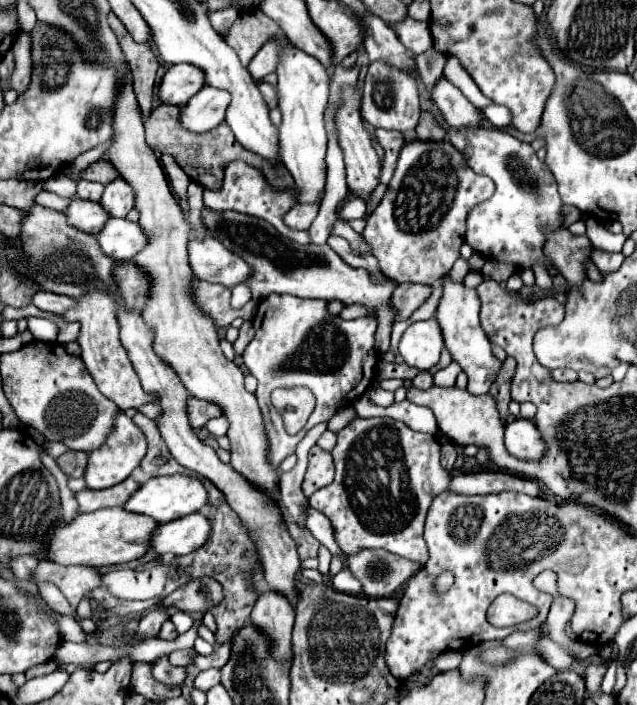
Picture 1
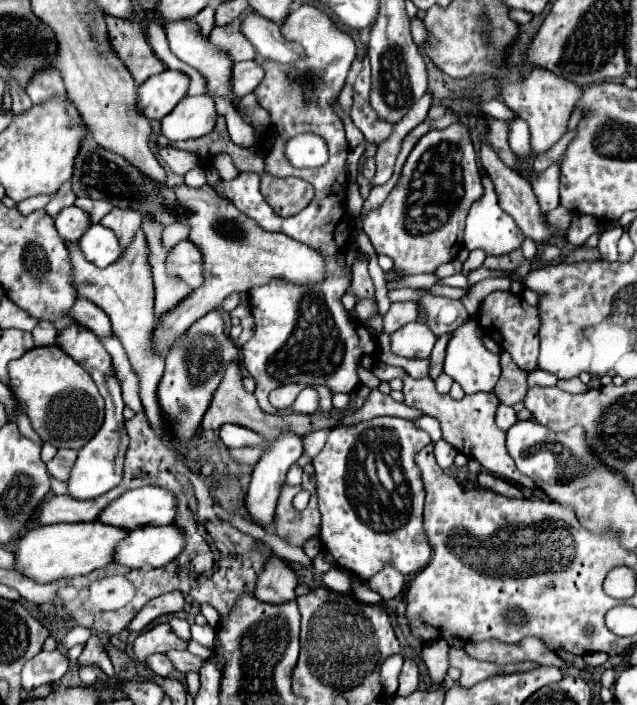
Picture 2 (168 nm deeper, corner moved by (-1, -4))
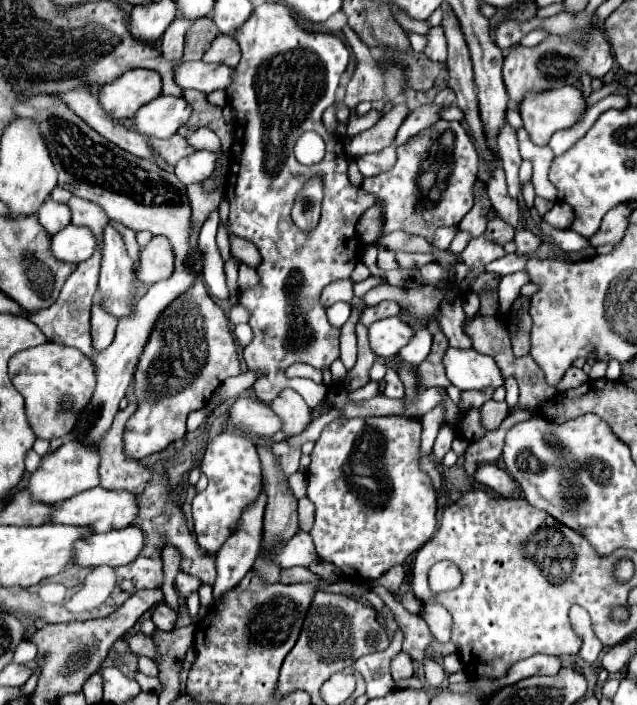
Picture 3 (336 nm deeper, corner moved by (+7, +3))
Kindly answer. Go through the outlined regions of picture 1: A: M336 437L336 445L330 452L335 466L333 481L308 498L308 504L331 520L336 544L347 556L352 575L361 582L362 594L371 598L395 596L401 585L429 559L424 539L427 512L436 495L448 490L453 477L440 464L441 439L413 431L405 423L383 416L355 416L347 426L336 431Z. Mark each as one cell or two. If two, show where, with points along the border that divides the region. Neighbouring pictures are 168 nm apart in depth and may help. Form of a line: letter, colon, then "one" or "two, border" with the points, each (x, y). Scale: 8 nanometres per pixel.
A: two, border (347, 556), (363, 549), (380, 547), (410, 560), (415, 560), (421, 566)

